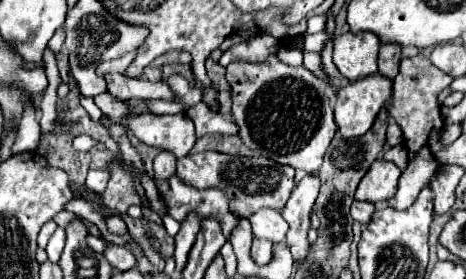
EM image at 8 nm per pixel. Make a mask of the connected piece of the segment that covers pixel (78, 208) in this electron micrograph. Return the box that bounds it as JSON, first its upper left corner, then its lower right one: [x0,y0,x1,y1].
[64,198,130,244]

